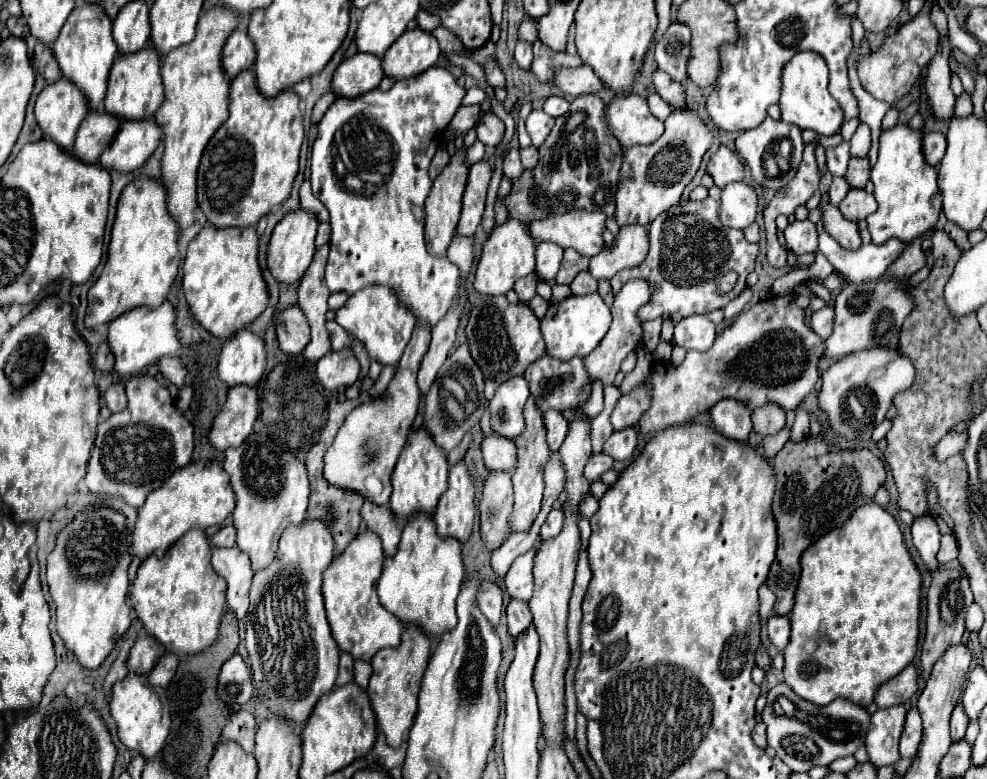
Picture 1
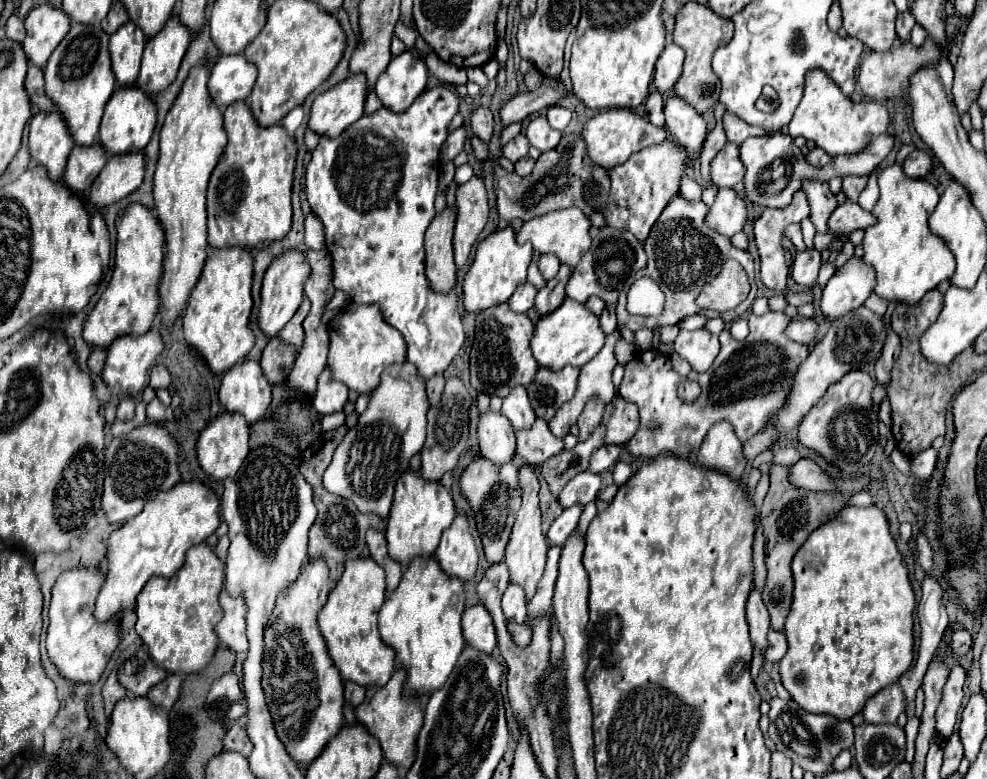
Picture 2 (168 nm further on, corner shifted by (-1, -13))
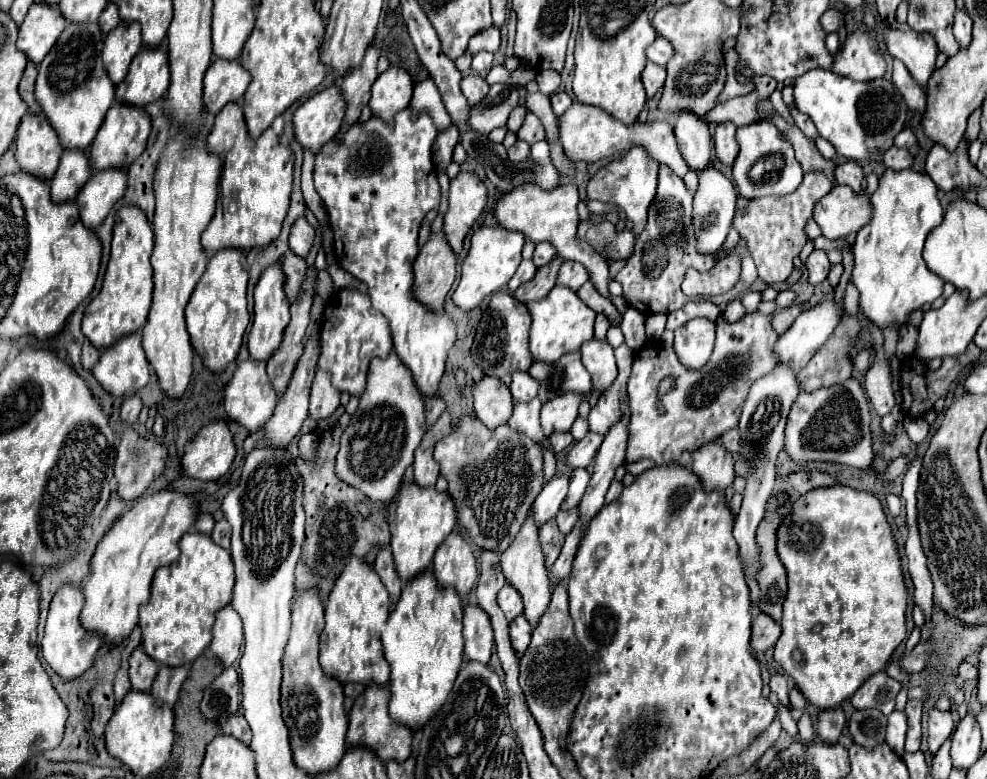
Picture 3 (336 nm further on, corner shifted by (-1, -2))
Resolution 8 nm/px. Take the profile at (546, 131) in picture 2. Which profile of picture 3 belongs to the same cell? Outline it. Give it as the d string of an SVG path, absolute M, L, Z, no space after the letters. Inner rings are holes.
M529 111L523 125L521 125L521 129L519 129L519 133L517 133L517 137L527 141L529 145L533 145L537 141L543 141L545 139L545 127L543 127L541 119L535 113Z

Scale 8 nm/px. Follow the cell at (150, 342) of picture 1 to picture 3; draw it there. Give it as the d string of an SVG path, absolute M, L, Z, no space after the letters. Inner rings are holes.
M131 333L109 345L97 365L95 379L111 395L133 393L149 383L149 361L141 347L141 333Z

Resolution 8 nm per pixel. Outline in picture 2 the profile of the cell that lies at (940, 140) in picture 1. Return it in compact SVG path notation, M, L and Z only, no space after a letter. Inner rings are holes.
M913 150L903 162L903 172L909 178L925 178L931 170L931 158L923 150Z

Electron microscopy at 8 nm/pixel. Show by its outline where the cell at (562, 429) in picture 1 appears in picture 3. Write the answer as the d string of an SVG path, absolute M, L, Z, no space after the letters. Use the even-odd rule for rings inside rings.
M537 397L529 403L515 403L513 417L509 419L509 427L541 445L547 437L541 429L539 413L541 413L541 401L537 401Z

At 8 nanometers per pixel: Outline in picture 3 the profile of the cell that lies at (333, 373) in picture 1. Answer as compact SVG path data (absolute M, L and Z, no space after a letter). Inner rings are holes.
M317 369L313 387L311 387L311 405L309 405L311 417L323 419L333 415L335 409L339 407L339 399L341 399L341 393L339 389L333 387L329 373L323 369Z

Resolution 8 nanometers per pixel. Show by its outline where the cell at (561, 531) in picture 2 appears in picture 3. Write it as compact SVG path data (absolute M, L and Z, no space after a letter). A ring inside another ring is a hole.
M575 469L571 475L571 485L569 485L569 493L561 505L561 511L571 511L577 507L577 501L581 501L581 495L585 493L587 485L589 485L589 471L587 469Z

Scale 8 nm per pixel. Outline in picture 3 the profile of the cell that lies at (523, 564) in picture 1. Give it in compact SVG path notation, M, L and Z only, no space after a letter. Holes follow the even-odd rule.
M509 583L499 591L499 595L497 595L497 603L499 603L499 607L503 609L507 621L513 621L517 615L523 613L523 601L521 601L521 595L519 595L519 591L517 591L513 585L509 585Z

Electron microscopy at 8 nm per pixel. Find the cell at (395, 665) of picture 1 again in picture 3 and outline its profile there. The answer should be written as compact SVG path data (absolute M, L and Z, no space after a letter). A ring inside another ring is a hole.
M367 685L365 691L355 699L353 709L349 713L349 731L347 731L347 745L361 745L367 749L373 749L379 753L383 761L397 761L403 763L409 759L411 749L413 749L413 729L393 723L389 715L389 699L391 693L385 685Z

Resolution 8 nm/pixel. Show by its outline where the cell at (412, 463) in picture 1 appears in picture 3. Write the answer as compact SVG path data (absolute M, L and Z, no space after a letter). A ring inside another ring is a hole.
M403 481L393 507L397 509L391 521L391 551L399 577L409 581L431 565L435 549L449 535L449 529L455 527L455 505L447 491L441 493L433 485L421 487L415 481Z

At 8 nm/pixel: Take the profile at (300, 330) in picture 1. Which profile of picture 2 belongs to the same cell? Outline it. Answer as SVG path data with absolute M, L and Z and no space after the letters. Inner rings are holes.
M303 296L303 302L301 302L301 308L295 312L295 316L285 324L285 328L281 330L281 334L279 334L279 338L281 340L285 340L287 344L293 344L293 346L297 346L297 348L301 348L301 344L303 344L303 320L305 320L305 316L307 316L307 312L309 312L309 300L307 300L307 296Z

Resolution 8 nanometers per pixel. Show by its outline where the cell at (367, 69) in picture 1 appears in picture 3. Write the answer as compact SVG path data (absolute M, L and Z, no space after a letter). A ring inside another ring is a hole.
M337 85L325 87L299 105L293 115L295 137L303 147L317 151L323 141L329 141L345 117L347 101Z

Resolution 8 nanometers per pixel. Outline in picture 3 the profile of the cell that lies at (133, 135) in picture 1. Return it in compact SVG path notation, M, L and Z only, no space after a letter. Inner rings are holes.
M105 169L95 171L81 193L77 195L77 207L81 221L95 229L103 223L113 203L123 197L127 189L127 169Z

